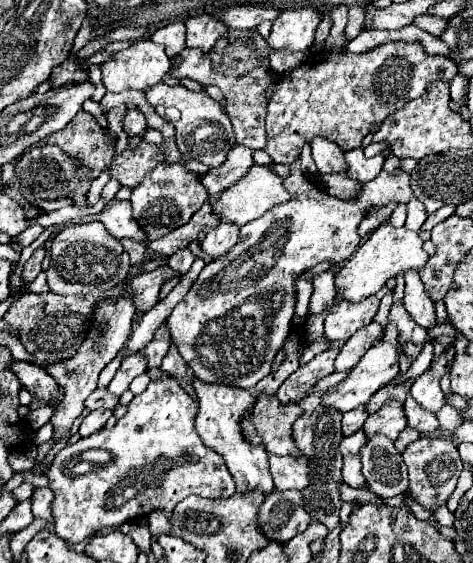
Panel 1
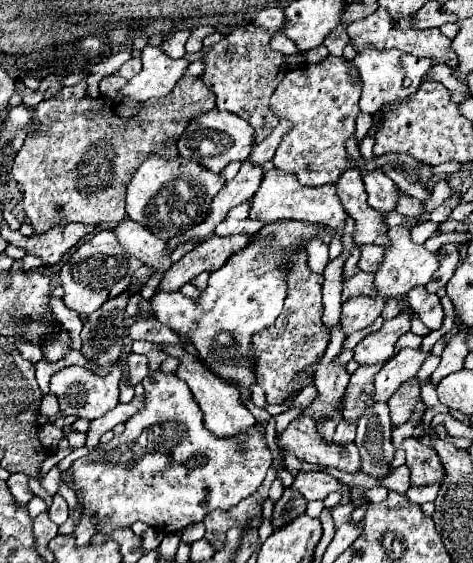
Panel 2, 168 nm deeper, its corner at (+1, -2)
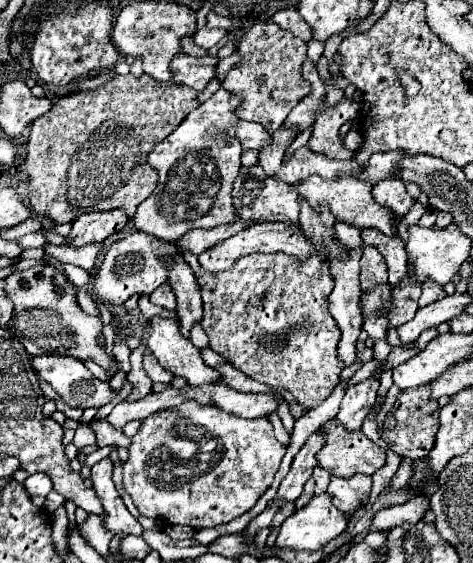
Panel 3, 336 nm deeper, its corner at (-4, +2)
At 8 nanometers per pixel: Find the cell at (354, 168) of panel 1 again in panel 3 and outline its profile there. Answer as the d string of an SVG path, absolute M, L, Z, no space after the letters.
M390 178L390 180L382 180L380 184L374 184L372 186L372 198L380 206L392 208L392 212L396 216L404 216L410 210L410 206L414 204L400 178Z

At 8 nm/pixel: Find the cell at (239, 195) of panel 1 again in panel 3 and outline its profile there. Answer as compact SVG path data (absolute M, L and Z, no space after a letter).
M308 176L306 180L302 182L296 182L296 184L290 184L298 196L302 200L306 200L310 204L310 208L314 212L320 212L320 206L322 204L328 204L332 216L338 220L338 222L344 222L344 224L352 224L352 226L360 226L360 228L378 228L382 230L384 234L392 234L392 226L394 226L394 214L390 212L390 208L384 208L380 204L376 204L370 196L370 184L364 184L362 180L356 180L354 176L346 176L344 180L334 180L334 182L328 182L328 180L322 180L320 176Z

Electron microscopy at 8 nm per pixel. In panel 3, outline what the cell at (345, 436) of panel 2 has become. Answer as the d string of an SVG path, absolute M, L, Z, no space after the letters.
M364 380L346 390L336 418L340 424L344 424L348 432L362 428L362 422L368 416L368 404L372 404L378 386L380 384L376 380Z

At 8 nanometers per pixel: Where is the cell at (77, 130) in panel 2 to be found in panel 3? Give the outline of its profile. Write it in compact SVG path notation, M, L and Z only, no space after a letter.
M118 74L100 88L58 98L46 114L32 122L28 136L24 166L30 178L32 210L56 224L72 222L86 212L116 208L132 218L138 204L156 186L156 172L148 166L146 154L218 88L218 78L212 78L202 92L196 92L158 82L148 74L140 78Z

